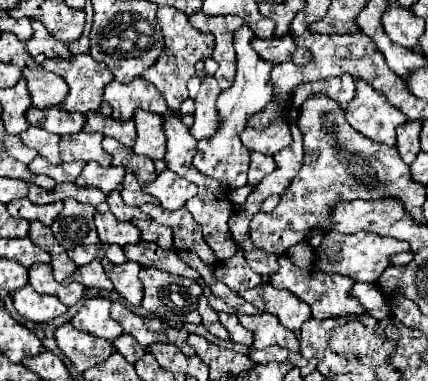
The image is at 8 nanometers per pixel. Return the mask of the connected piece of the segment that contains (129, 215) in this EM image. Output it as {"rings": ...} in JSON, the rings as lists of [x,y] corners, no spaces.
{"rings":[[[110,193],[110,195],[108,195],[108,205],[110,205],[110,211],[116,215],[118,221],[132,221],[132,219],[138,219],[138,217],[142,215],[140,209],[128,207],[128,205],[122,201],[120,193]]]}

